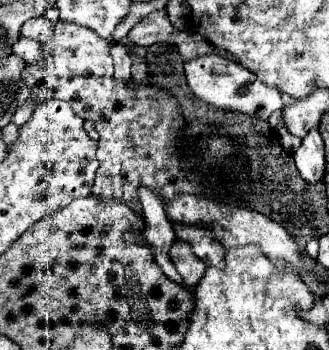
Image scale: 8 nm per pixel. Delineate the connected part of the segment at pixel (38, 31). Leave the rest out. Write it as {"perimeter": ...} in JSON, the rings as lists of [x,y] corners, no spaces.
{"perimeter":[[[46,16],[32,18],[32,20],[28,20],[28,22],[22,26],[22,36],[24,36],[24,38],[38,40],[40,44],[44,44],[44,42],[48,42],[48,40],[52,38],[52,24],[48,22]]]}

